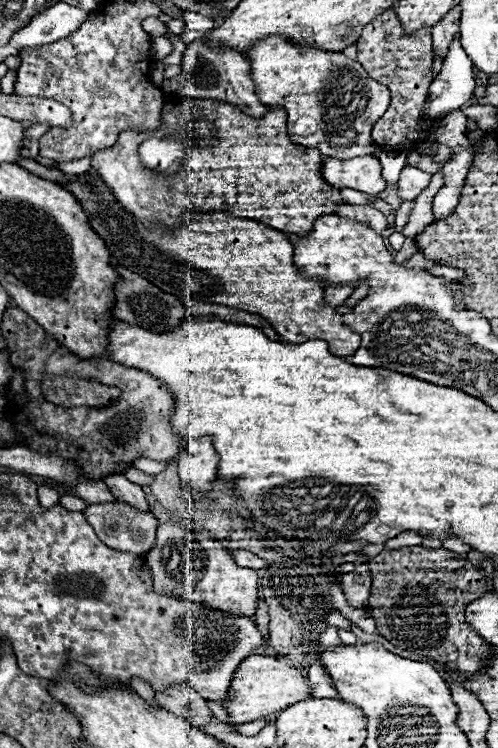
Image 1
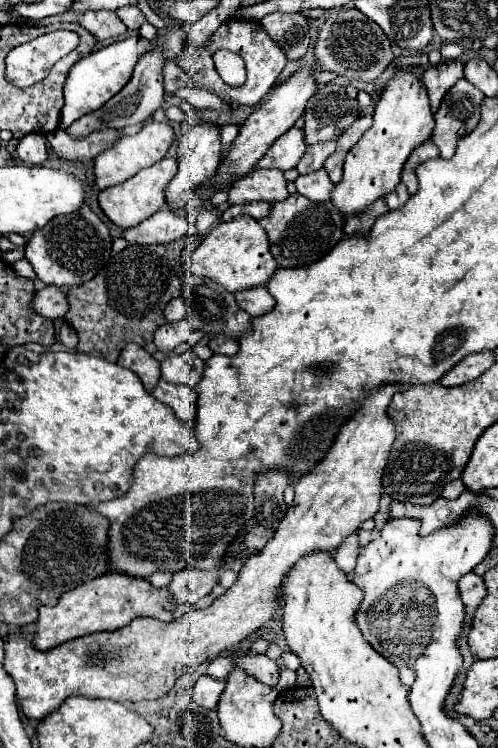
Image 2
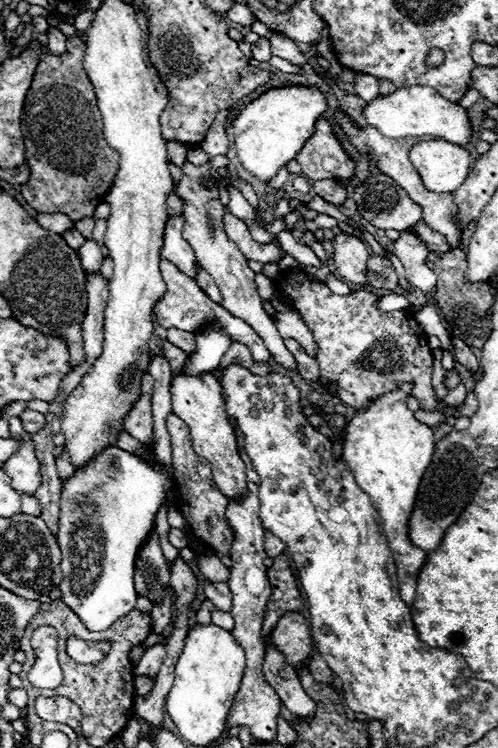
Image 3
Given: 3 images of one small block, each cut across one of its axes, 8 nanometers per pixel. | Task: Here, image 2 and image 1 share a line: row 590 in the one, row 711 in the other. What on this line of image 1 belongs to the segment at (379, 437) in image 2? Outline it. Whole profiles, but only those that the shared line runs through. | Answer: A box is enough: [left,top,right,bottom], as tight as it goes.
[224,654,310,724]

